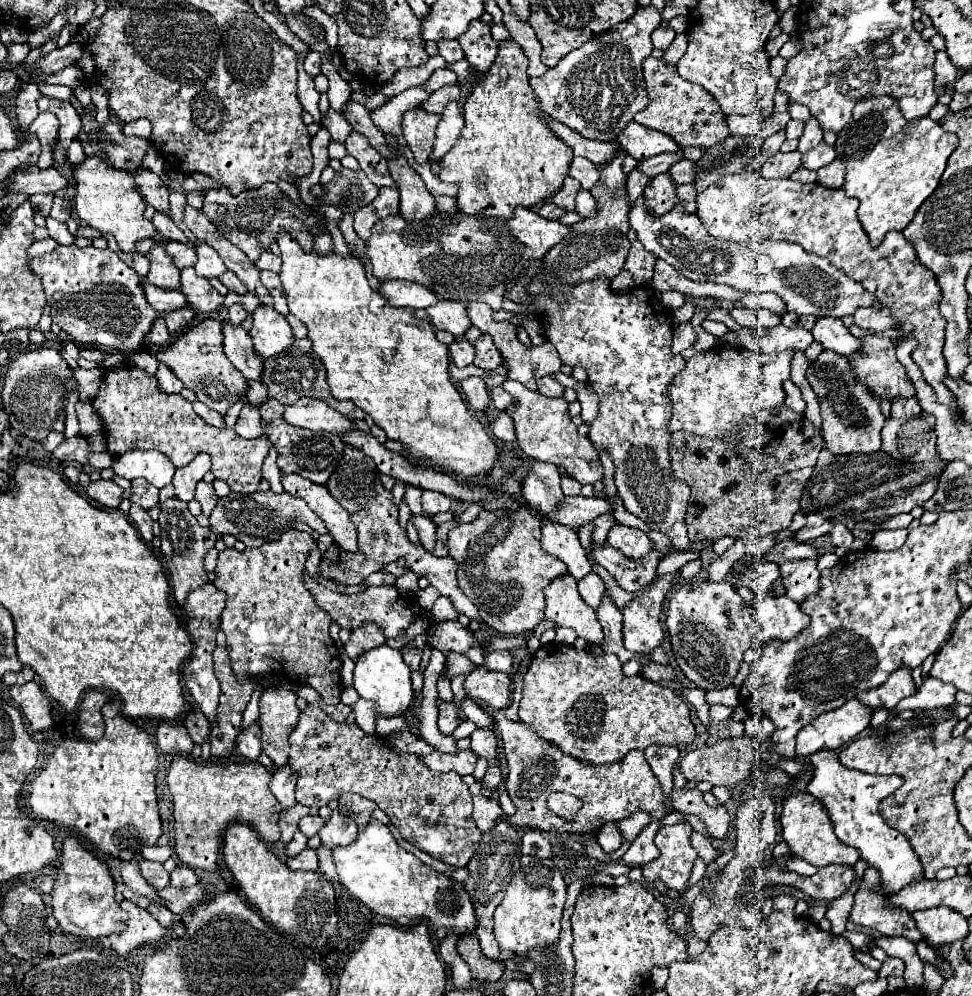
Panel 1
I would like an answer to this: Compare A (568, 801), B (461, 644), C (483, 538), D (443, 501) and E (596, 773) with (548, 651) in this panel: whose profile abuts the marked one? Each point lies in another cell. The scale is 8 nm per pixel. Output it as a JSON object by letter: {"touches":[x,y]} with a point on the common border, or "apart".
{"A":"apart","B":"apart","C":"apart","D":"apart","E":{"touches":[571,754]}}

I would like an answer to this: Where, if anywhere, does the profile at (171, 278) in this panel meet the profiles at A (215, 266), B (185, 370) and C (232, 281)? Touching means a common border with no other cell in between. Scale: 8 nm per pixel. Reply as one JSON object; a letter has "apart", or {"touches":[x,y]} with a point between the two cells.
{"A":"apart","B":"apart","C":"apart"}

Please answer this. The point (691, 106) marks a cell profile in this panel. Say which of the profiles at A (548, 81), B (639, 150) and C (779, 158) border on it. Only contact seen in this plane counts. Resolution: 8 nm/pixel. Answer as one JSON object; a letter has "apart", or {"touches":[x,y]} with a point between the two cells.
{"A":{"touches":[645,88]},"B":{"touches":[658,130]},"C":"apart"}

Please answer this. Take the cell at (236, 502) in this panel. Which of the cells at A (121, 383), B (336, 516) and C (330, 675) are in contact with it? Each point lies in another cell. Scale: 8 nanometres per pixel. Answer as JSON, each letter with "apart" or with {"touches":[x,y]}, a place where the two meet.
{"A":{"touches":[244,494]},"B":{"touches":[309,507]},"C":{"touches":[265,542]}}

